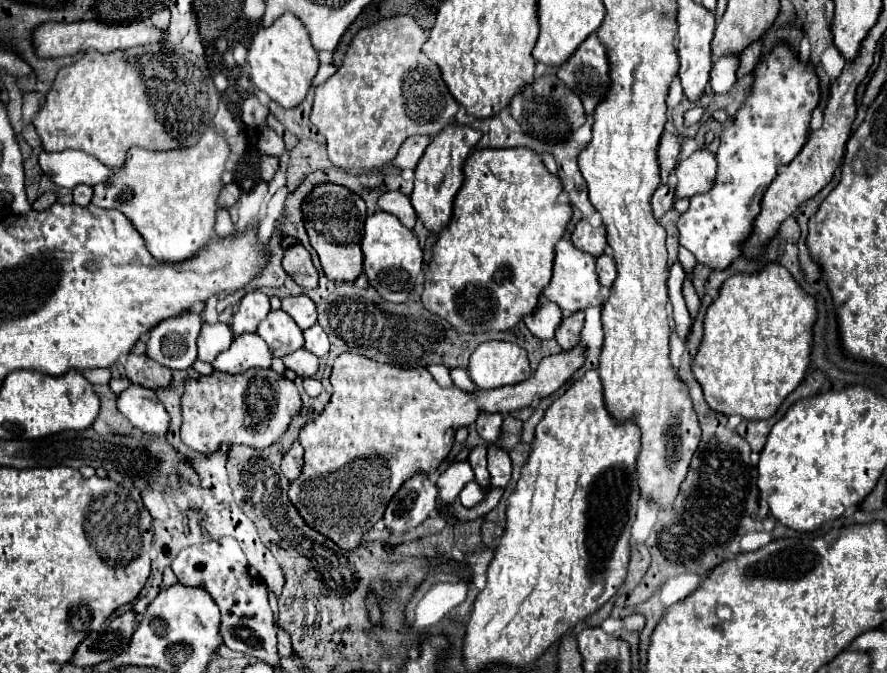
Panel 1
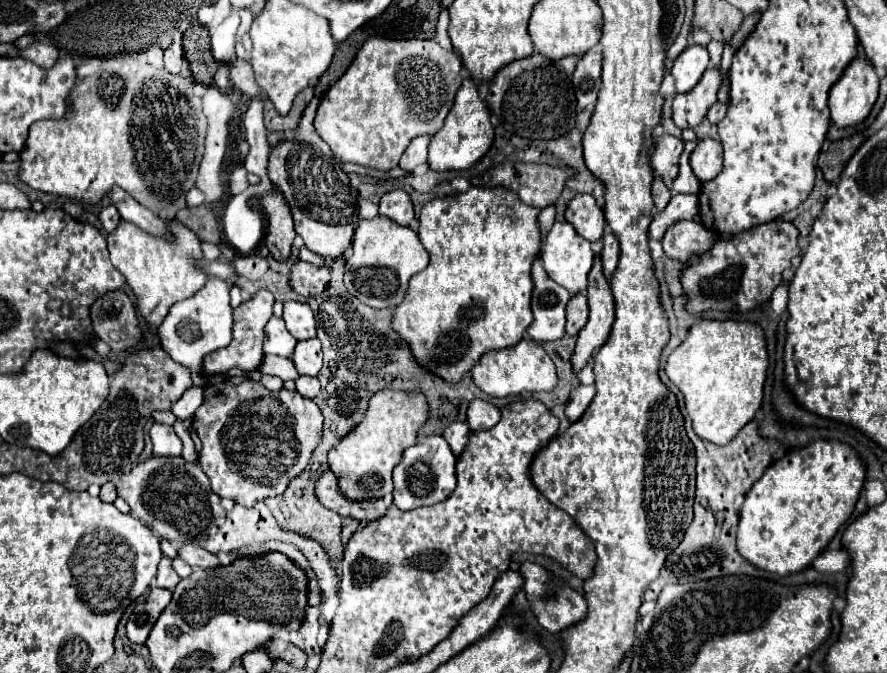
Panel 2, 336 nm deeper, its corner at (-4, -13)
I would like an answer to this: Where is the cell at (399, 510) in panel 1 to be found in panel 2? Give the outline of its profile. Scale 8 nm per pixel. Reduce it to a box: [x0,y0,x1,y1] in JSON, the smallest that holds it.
[393,434,455,510]

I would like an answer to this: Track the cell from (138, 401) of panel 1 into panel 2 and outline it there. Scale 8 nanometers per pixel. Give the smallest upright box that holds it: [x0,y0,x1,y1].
[151,424,183,456]

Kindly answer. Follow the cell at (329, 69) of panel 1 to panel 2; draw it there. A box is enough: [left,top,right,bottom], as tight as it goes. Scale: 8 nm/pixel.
[267,104,359,260]

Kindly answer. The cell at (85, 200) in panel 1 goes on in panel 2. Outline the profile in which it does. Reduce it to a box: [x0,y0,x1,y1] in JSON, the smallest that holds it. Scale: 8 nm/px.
[99,206,121,232]

